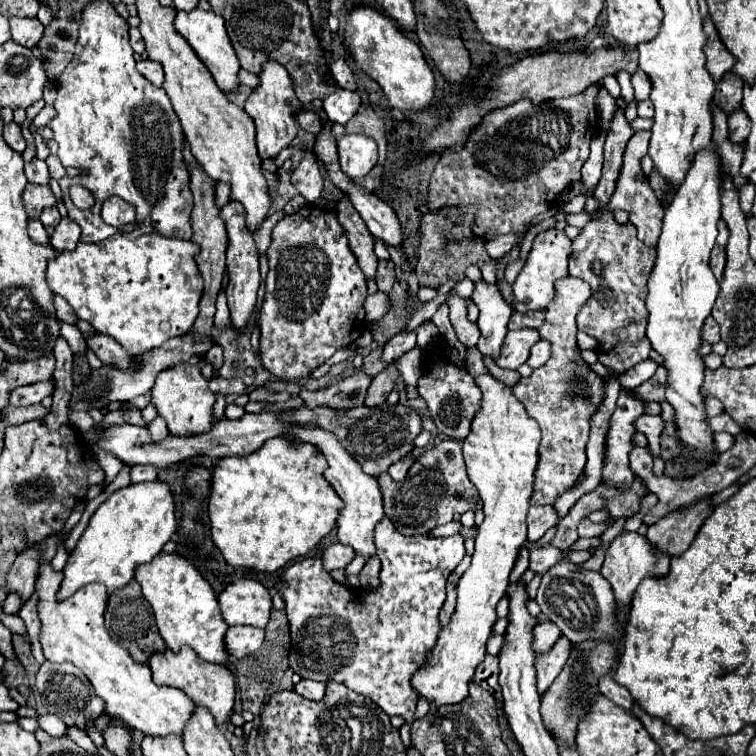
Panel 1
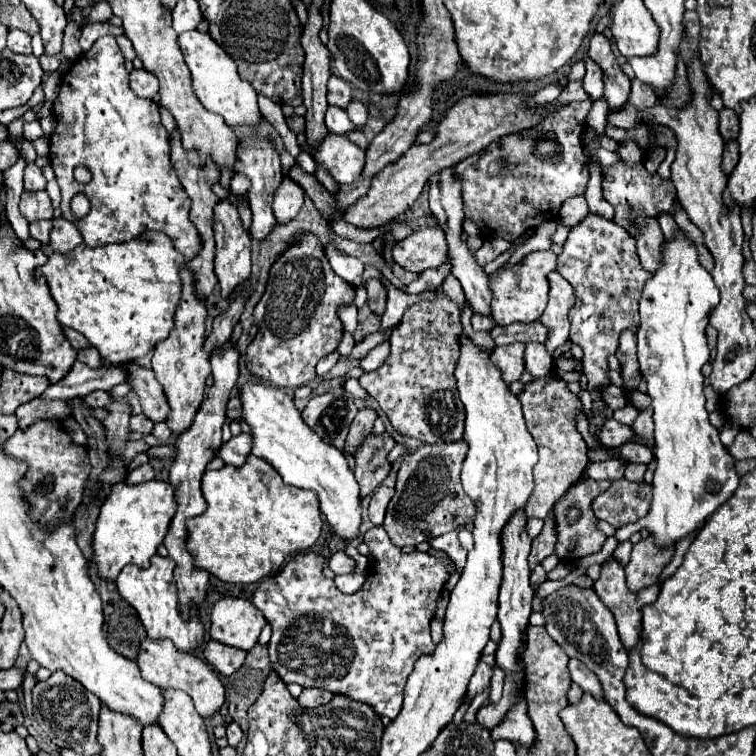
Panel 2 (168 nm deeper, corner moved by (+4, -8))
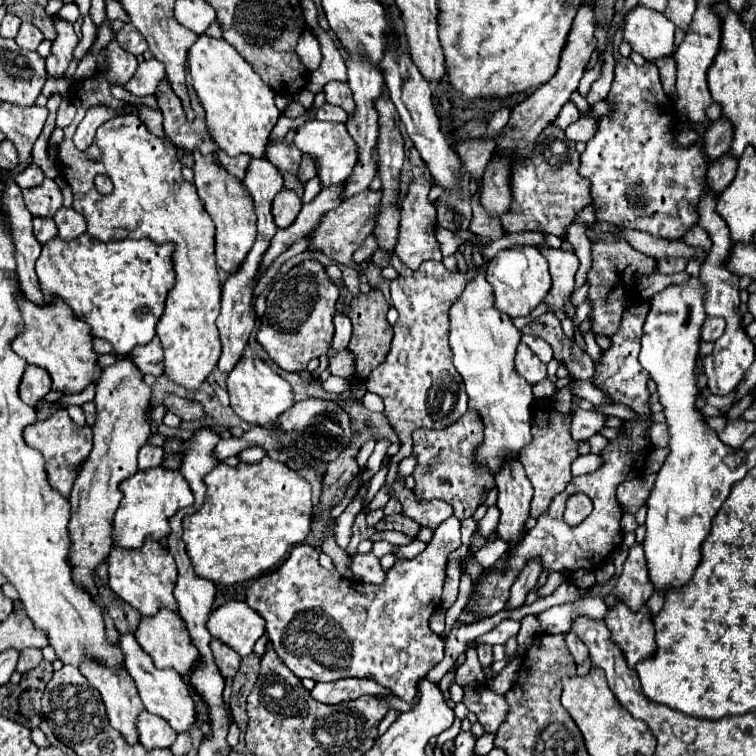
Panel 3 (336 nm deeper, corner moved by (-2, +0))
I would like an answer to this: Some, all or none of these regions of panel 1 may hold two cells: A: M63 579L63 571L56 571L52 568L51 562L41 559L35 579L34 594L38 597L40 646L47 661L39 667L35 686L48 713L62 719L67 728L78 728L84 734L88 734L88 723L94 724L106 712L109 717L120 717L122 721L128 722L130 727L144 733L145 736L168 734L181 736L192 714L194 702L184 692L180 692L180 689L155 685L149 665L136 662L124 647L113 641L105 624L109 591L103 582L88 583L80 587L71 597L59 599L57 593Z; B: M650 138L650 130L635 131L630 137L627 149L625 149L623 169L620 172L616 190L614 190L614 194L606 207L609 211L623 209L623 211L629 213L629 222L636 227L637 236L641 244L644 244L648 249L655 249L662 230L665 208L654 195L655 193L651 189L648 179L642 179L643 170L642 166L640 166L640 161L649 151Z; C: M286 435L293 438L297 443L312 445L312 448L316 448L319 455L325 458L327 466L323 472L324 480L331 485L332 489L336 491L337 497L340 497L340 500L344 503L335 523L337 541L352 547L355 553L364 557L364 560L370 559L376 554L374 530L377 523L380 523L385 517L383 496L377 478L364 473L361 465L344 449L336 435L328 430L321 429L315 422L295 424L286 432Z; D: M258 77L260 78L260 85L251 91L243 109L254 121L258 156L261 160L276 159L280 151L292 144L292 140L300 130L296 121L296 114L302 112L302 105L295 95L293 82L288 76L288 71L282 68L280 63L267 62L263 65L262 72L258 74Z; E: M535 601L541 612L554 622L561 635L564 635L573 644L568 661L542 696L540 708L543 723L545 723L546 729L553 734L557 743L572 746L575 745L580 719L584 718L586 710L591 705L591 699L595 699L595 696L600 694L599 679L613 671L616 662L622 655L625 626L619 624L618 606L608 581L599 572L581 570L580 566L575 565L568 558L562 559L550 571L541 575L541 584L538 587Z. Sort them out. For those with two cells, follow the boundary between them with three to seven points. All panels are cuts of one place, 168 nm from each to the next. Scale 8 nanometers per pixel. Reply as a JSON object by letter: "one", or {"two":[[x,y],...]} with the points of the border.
{"A":{"two":[[47,660],[58,663],[68,661],[79,668],[103,701],[105,711]]},"B":"one","C":"one","D":"one","E":{"two":[[573,644],[587,640],[613,643],[615,645],[615,662]]}}

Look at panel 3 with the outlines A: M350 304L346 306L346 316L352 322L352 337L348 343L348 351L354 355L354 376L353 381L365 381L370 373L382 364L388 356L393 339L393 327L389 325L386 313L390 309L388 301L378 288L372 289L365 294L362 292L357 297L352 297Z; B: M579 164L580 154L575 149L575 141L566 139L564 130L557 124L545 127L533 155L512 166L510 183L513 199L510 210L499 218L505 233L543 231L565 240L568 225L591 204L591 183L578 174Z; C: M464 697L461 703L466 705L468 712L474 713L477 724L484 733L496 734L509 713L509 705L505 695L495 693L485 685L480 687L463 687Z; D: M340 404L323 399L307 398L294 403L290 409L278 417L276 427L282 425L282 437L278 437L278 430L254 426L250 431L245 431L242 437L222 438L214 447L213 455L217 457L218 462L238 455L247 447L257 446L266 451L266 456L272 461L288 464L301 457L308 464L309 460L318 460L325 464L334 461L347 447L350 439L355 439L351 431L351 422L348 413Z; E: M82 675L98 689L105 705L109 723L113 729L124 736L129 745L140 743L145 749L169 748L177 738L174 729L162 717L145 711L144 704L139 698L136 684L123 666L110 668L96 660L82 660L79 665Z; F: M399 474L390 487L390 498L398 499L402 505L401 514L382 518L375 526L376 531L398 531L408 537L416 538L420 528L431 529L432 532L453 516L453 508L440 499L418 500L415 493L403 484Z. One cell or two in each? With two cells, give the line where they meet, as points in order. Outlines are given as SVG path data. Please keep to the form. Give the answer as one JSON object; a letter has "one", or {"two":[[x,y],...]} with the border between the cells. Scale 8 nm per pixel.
{"A":"one","B":"one","C":"one","D":"one","E":{"two":[[144,711],[142,710],[135,720],[135,729],[139,742]]},"F":{"two":[[400,514],[415,521],[421,527]]}}

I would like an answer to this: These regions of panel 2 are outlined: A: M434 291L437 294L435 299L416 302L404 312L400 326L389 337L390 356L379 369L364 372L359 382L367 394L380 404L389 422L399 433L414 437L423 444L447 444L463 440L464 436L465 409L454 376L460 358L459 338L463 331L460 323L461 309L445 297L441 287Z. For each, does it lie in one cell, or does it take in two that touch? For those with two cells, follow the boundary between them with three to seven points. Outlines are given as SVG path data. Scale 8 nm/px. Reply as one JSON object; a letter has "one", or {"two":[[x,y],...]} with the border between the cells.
{"A":"one"}

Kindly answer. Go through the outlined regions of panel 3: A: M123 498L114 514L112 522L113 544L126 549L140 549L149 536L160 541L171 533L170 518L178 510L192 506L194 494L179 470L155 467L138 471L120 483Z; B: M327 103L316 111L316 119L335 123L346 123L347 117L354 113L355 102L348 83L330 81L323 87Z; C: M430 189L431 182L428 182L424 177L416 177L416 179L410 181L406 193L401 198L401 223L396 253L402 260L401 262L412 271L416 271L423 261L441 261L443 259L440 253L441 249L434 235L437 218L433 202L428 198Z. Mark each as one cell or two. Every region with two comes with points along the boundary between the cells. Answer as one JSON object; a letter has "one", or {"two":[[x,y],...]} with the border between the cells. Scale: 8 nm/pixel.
{"A":"one","B":{"two":[[327,102],[339,106],[348,116]]},"C":"one"}

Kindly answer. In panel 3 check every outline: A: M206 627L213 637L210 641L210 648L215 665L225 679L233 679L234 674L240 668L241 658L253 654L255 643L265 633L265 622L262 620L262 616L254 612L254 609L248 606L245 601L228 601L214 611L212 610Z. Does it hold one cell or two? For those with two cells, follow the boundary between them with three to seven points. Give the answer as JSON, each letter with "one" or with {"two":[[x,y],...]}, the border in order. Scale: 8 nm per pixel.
{"A":{"two":[[213,638],[215,637],[230,646],[241,657]]}}

